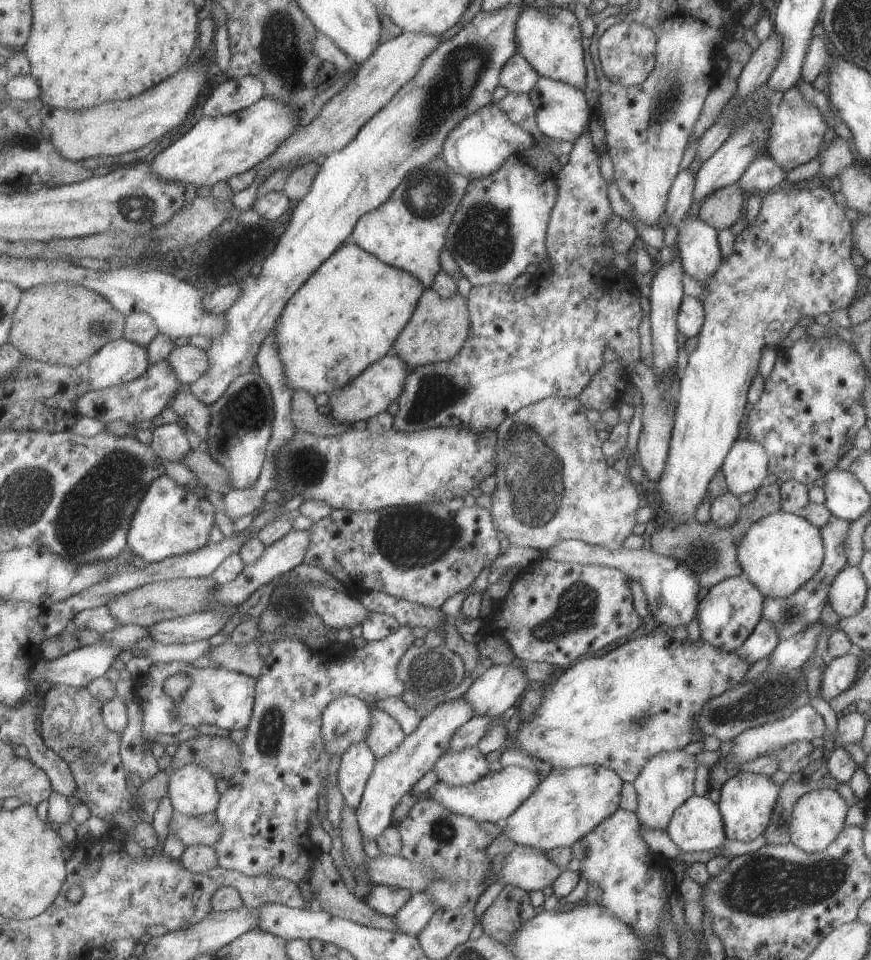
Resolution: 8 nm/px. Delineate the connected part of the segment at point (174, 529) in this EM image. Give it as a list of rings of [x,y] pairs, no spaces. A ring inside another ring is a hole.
[[[163,475],[152,482],[136,512],[130,528],[128,548],[148,563],[203,549],[211,543],[209,536],[216,525],[215,511],[215,506],[209,500],[190,494],[187,489],[177,486],[169,476]]]

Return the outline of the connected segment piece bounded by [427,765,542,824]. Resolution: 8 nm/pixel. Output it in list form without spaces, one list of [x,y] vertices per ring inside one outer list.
[[[508,765],[468,785],[451,786],[439,780],[427,792],[430,795],[429,798],[442,803],[457,814],[474,818],[480,823],[501,824],[532,796],[541,781],[535,770],[528,770],[519,765]]]

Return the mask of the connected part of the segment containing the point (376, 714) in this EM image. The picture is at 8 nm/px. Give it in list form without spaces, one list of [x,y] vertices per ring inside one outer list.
[[[379,708],[372,710],[372,729],[366,741],[378,759],[391,754],[406,735],[403,727],[387,711]]]

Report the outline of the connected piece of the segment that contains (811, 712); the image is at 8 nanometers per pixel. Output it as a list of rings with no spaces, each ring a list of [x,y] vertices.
[[[808,704],[797,708],[790,717],[785,717],[784,719],[779,719],[772,723],[761,725],[760,727],[743,730],[743,732],[740,732],[731,739],[728,754],[723,757],[723,759],[717,760],[717,762],[709,768],[706,780],[707,791],[709,792],[709,790],[715,788],[719,789],[725,781],[734,777],[745,763],[754,761],[757,757],[771,753],[773,750],[779,751],[789,743],[795,743],[796,741],[810,742],[813,738],[823,736],[825,731],[823,718]]]

